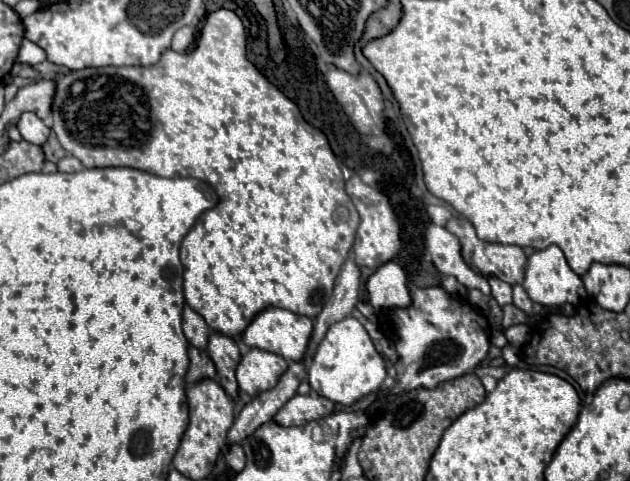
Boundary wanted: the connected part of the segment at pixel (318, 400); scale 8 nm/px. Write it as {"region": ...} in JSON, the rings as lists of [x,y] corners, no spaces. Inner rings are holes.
{"region":[[[314,392],[300,396],[296,394],[292,400],[288,400],[288,404],[274,416],[274,422],[282,424],[282,426],[304,426],[310,420],[318,420],[324,418],[328,414],[334,412],[334,402],[318,396]]]}

